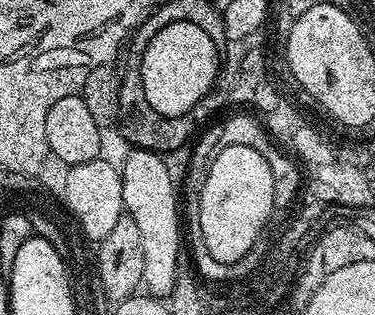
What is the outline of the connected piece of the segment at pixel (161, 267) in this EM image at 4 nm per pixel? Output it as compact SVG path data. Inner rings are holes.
M131 148L126 162L121 162L122 203L125 212L140 230L140 240L144 246L144 289L147 294L159 299L169 298L176 283L178 266L178 244L184 241L183 234L178 234L180 227L180 193L174 190L174 177L165 165L163 158L152 151Z

